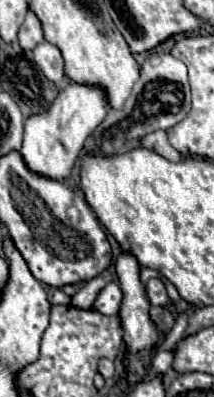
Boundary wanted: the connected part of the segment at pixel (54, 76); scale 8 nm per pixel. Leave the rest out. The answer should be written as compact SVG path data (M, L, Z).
M40 42L34 48L34 60L40 66L40 70L46 74L48 80L58 84L64 78L64 60L62 60L60 50L54 44Z

